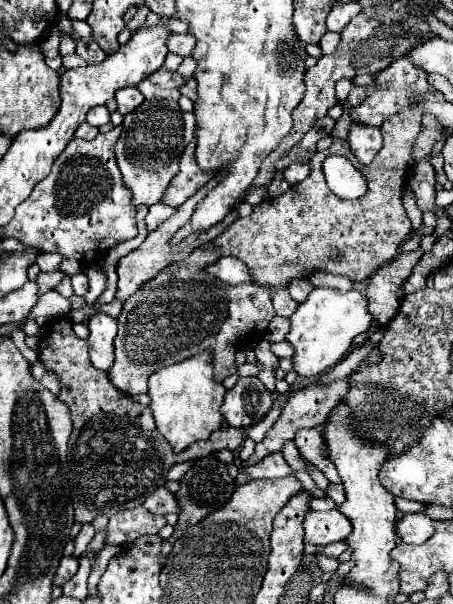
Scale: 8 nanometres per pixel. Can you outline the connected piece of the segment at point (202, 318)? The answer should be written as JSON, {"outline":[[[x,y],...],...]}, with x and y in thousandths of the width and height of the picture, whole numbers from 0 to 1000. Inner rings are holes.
{"outline":[[[916,172],[916,175],[903,175],[903,179],[859,192],[859,199],[850,199],[850,205],[841,209],[845,245],[837,248],[837,255],[823,262],[823,268],[815,275],[806,275],[806,272],[788,275],[810,295],[815,315],[806,325],[797,325],[788,331],[753,331],[722,311],[715,288],[700,288],[700,285],[713,285],[709,272],[731,255],[753,255],[753,258],[770,262],[779,272],[788,268],[770,238],[762,232],[735,225],[735,238],[722,248],[695,252],[695,258],[687,262],[682,295],[642,308],[638,318],[616,328],[581,331],[572,341],[558,344],[554,358],[523,361],[475,397],[430,411],[413,424],[413,430],[377,437],[373,444],[351,450],[338,464],[311,470],[311,477],[289,493],[280,493],[280,500],[263,520],[263,550],[254,560],[254,603],[241,609],[241,626],[249,629],[249,636],[276,652],[294,652],[294,656],[316,652],[316,649],[325,649],[325,626],[347,609],[373,606],[391,596],[408,596],[444,579],[470,579],[475,626],[483,632],[492,632],[506,619],[523,616],[519,583],[528,579],[528,573],[550,570],[550,566],[567,566],[581,556],[589,536],[607,523],[594,480],[581,474],[629,477],[647,460],[678,460],[691,447],[722,447],[735,454],[762,454],[775,464],[797,467],[797,464],[815,460],[832,444],[863,434],[876,424],[876,411],[885,407],[894,391],[907,384],[907,368],[894,354],[885,321],[890,321],[890,308],[898,301],[903,281],[912,275],[912,242],[916,242],[925,215],[929,215],[929,192],[934,192],[934,179]],[[501,421],[536,430],[550,440],[550,447],[558,450],[558,464],[576,474],[567,474],[567,470],[497,474],[492,467],[470,464],[448,450],[448,444],[457,437],[466,437],[479,427],[501,424]]]}

